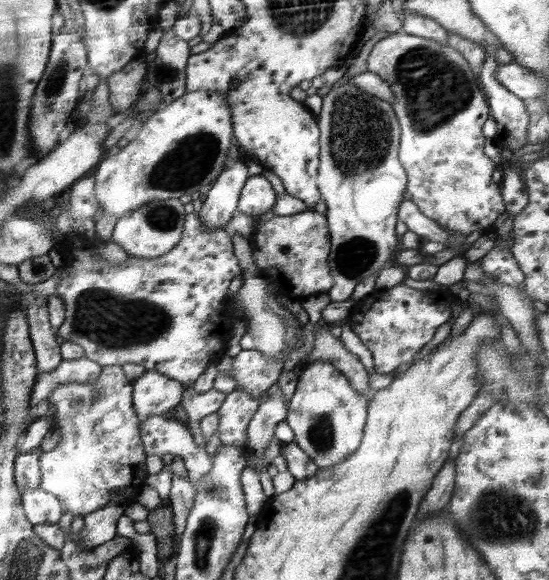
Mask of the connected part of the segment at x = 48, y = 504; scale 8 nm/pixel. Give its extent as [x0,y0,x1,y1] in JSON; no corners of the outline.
[20,487,64,525]

